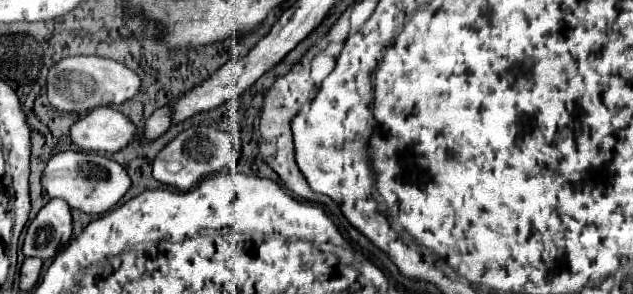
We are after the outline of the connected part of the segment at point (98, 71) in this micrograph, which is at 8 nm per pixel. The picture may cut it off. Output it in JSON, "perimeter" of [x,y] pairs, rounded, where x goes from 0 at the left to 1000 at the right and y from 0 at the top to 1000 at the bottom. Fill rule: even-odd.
{"perimeter":[[[115,190],[115,197],[100,197],[93,218],[87,218],[77,238],[74,306],[77,306],[77,347],[87,367],[106,381],[141,381],[156,361],[197,354],[223,306],[223,265],[197,218],[175,197]]]}

